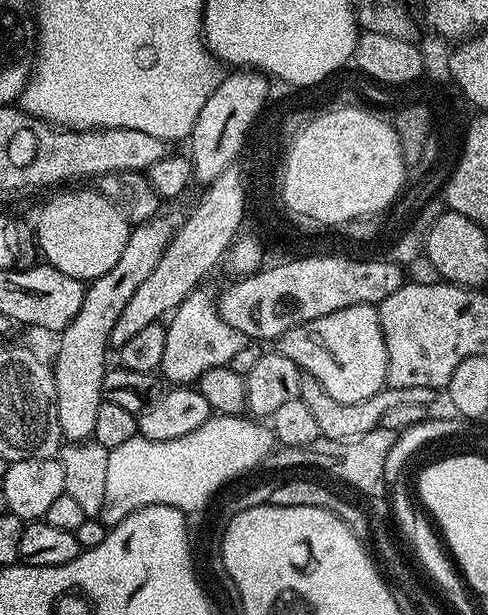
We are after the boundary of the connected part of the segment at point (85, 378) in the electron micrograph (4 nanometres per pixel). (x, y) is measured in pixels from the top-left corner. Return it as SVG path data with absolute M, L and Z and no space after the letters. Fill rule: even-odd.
M159 218L139 223L129 233L126 248L122 248L122 256L118 256L118 264L114 264L110 272L87 283L78 316L70 320L67 328L59 331L60 343L56 346L56 362L51 363L51 368L56 385L60 433L69 443L87 443L92 438L94 419L98 416L102 401L102 380L106 369L104 353L109 353L110 350L110 332L114 324L118 324L122 308L130 304L130 296L134 296L135 290L145 282L146 276L150 276L150 272L158 268L158 260L162 260L162 252L166 252L177 229L177 219Z

